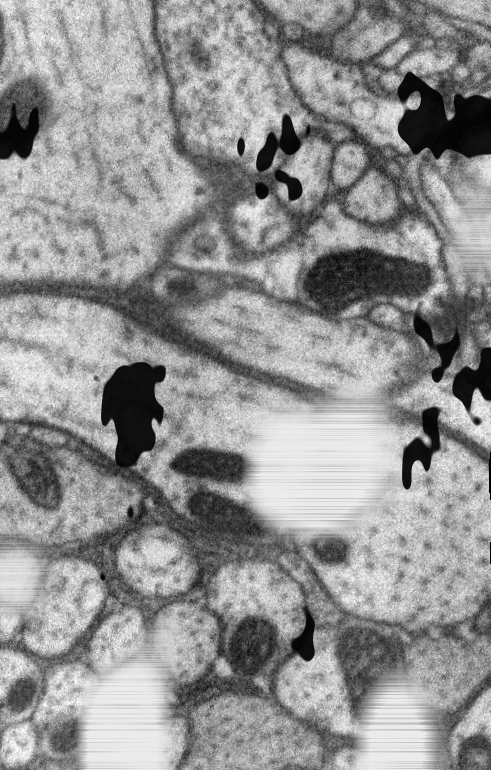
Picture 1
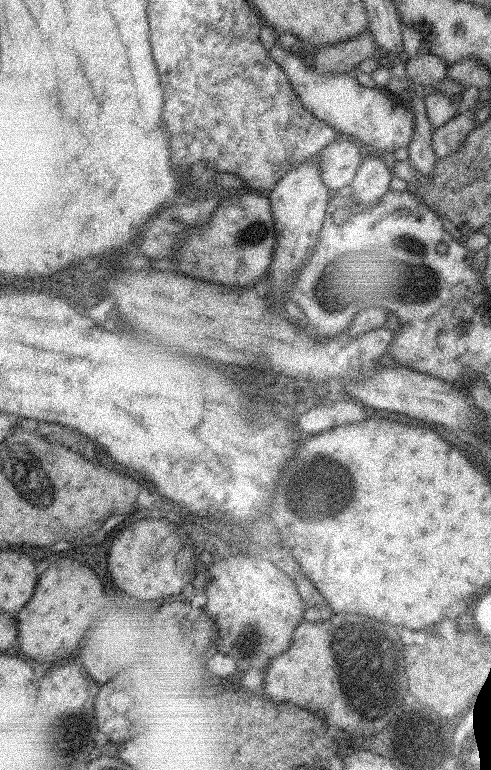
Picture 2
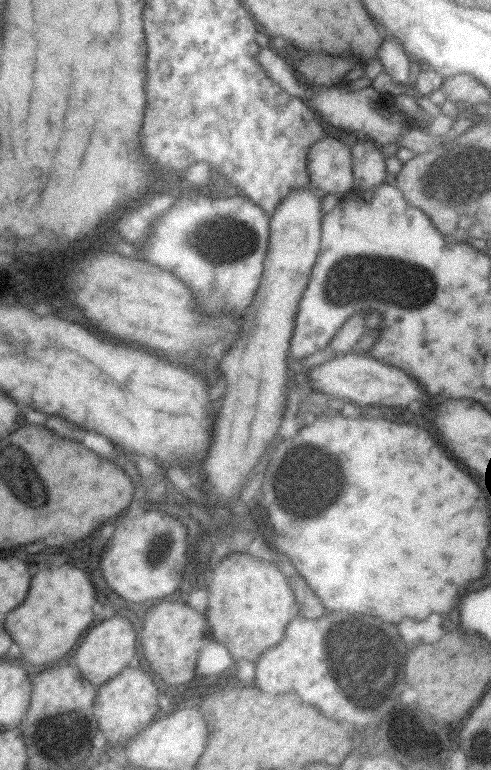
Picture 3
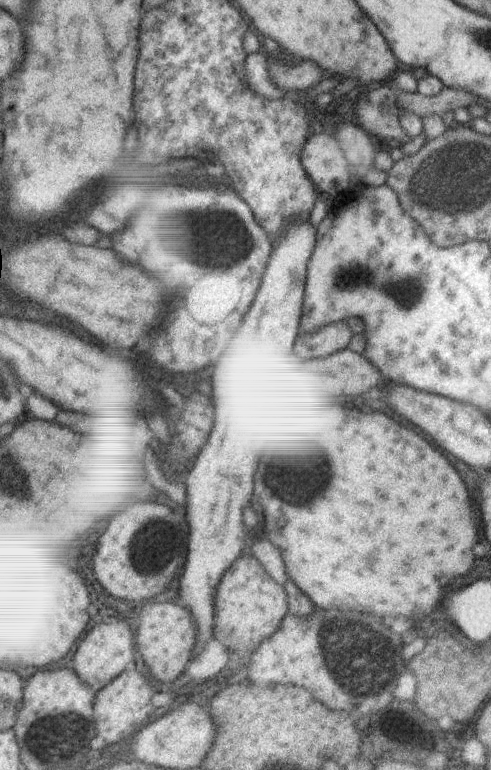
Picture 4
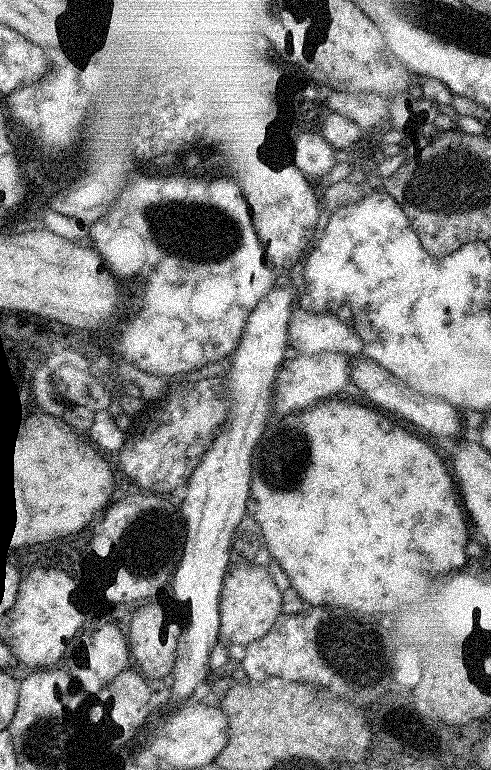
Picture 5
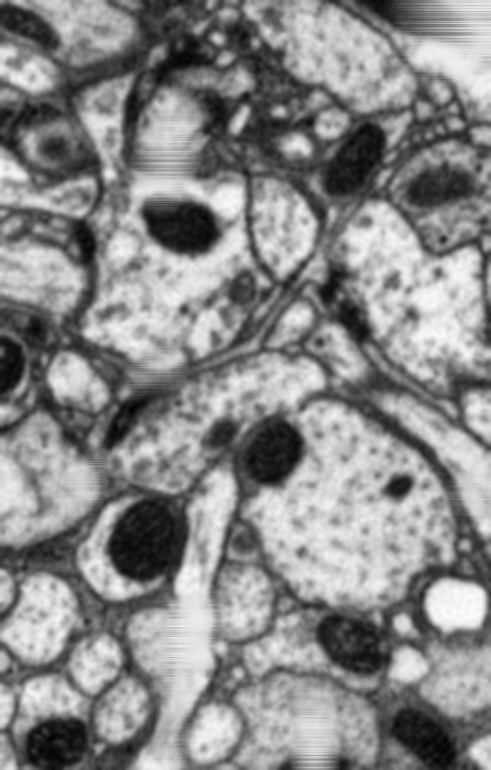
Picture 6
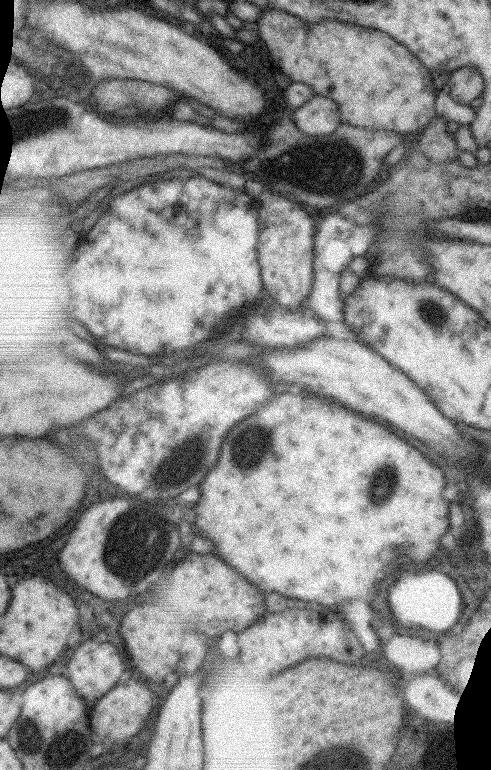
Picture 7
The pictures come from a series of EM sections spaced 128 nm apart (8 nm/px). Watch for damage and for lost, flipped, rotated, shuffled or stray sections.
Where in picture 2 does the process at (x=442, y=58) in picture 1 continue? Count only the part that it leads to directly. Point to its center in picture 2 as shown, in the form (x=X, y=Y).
(x=425, y=69)

